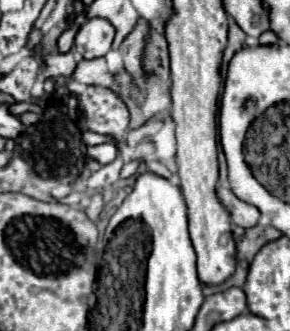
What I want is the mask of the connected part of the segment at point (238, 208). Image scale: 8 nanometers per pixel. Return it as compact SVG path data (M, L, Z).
M218 187L218 189L216 189L216 195L218 195L220 203L226 207L232 223L236 223L236 225L240 225L240 227L244 227L244 229L254 227L254 225L258 223L260 211L258 211L254 205L240 201L240 199L238 199L230 189L226 189L226 187Z

